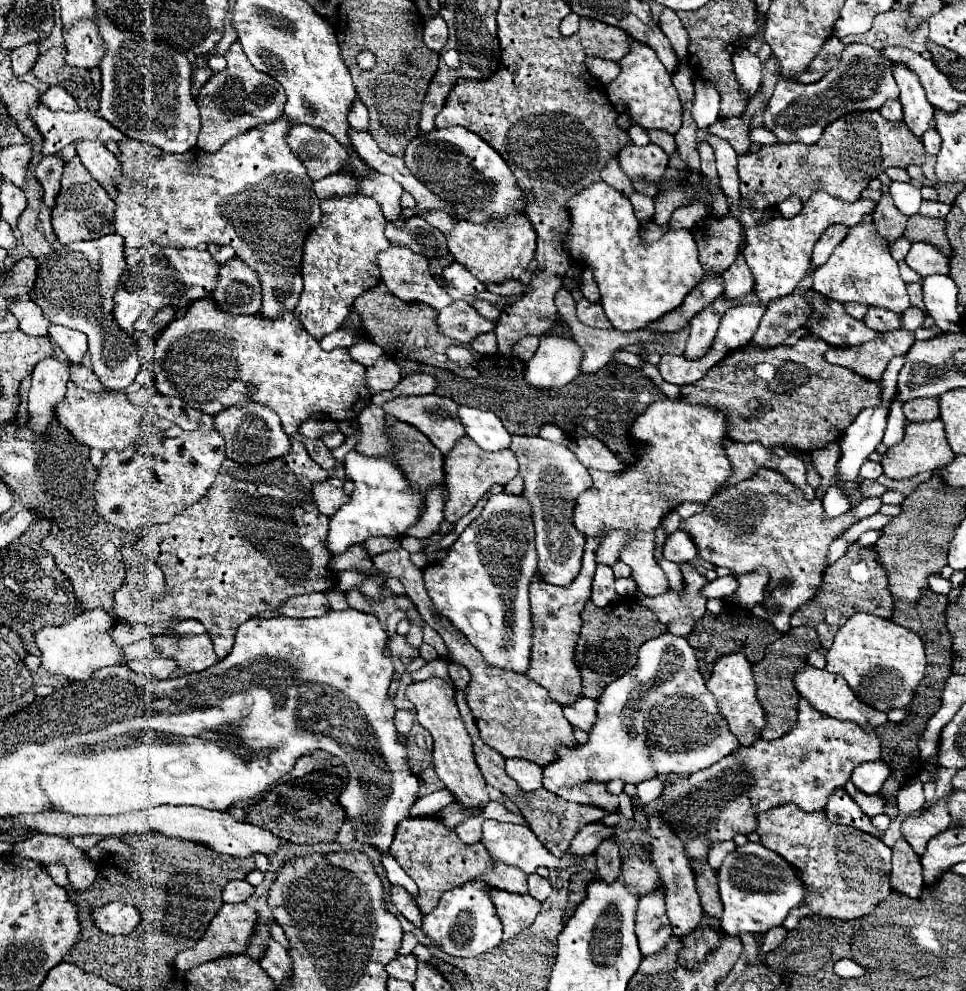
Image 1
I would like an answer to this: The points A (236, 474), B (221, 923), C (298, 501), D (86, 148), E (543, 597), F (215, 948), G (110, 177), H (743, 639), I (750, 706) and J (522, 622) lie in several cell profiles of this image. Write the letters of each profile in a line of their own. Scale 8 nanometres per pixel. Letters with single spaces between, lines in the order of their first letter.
A C
B F
D G
E
H
I
J

